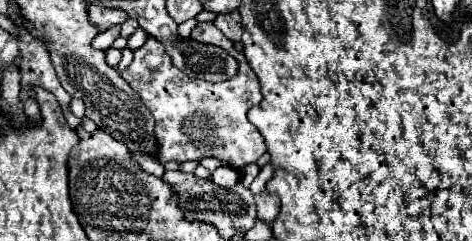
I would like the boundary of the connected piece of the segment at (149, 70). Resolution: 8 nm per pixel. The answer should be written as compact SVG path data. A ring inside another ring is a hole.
M199 22L193 28L191 38L203 44L217 44L225 48L231 56L235 56L239 62L239 72L235 74L235 78L219 84L187 78L187 74L173 66L171 56L165 52L163 44L151 36L141 48L133 52L135 58L121 76L131 84L135 92L139 92L143 104L155 118L159 162L199 162L205 156L215 156L223 162L229 162L231 168L243 170L247 164L257 162L259 156L267 150L261 132L247 120L247 110L263 100L259 78L251 70L245 56L233 46L229 38L225 38L221 30L215 28L213 22ZM199 120L205 122L201 124ZM207 124L213 128L209 128Z

